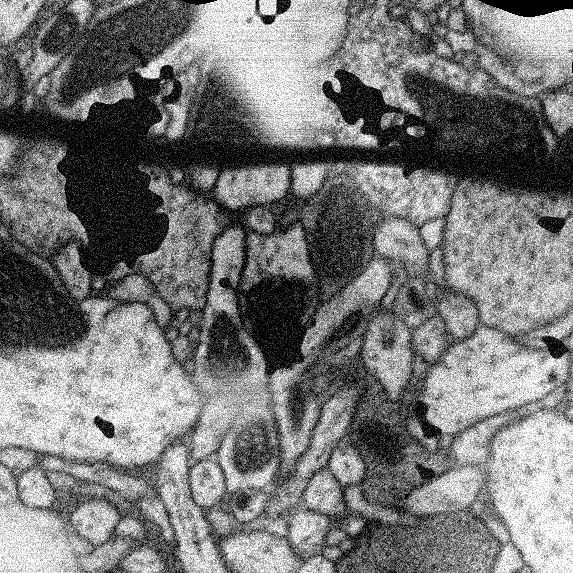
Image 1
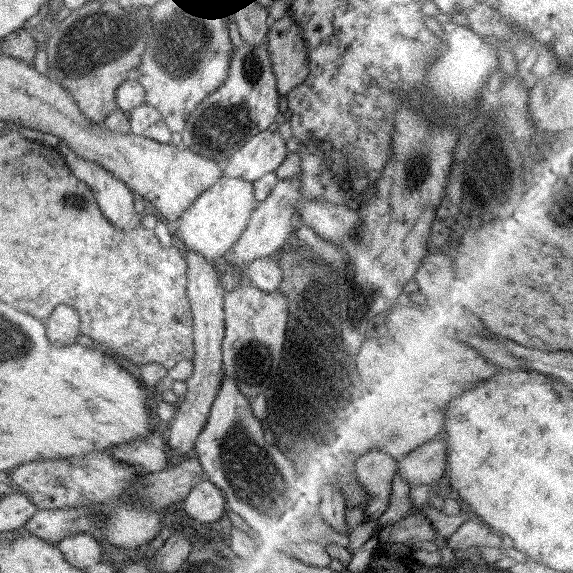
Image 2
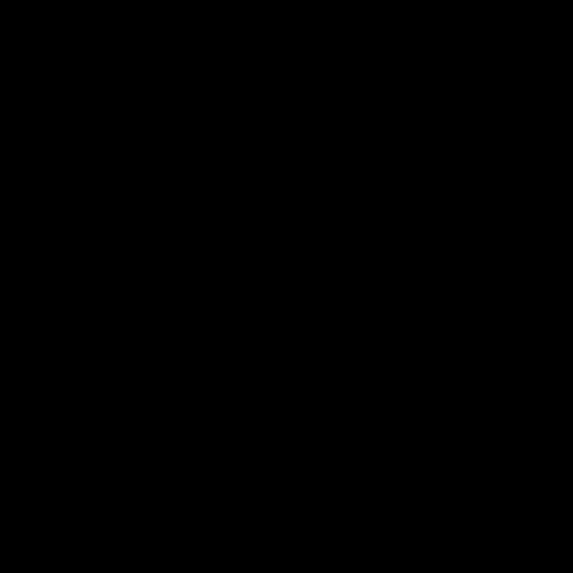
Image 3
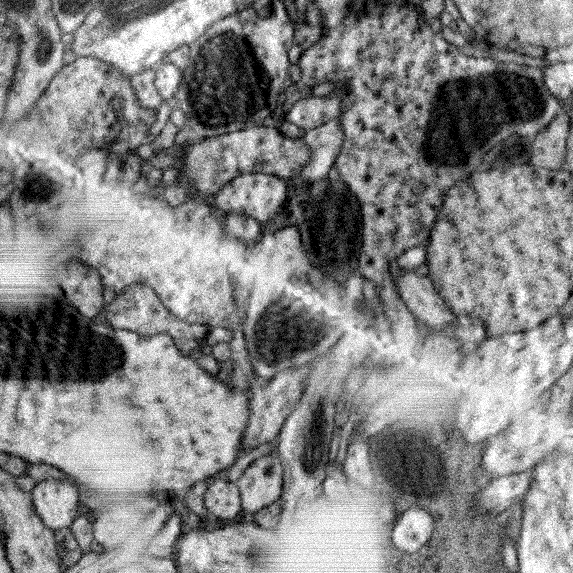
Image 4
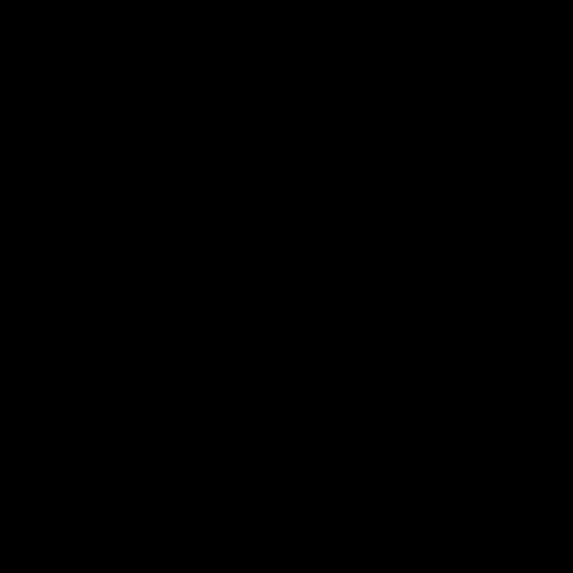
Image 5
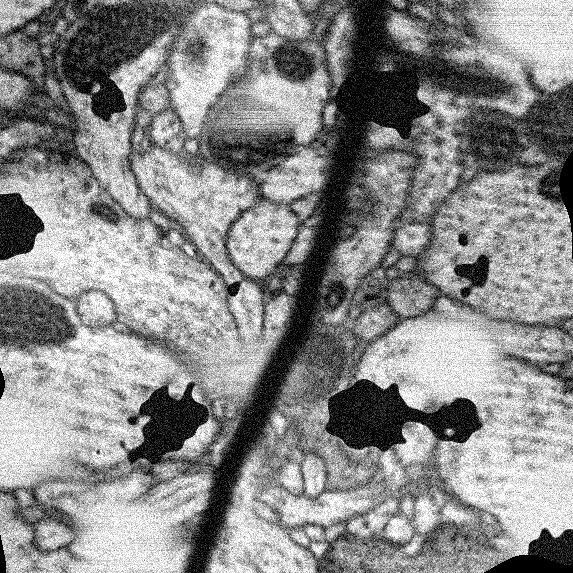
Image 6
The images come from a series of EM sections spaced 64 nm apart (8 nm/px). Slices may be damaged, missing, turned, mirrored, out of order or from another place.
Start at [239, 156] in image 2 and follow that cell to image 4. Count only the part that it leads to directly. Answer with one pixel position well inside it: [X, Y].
[309, 113]

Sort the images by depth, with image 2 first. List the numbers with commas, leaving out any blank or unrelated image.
2, 6, 1, 4

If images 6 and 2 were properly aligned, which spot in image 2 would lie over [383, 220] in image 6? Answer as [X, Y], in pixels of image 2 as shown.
[402, 249]

